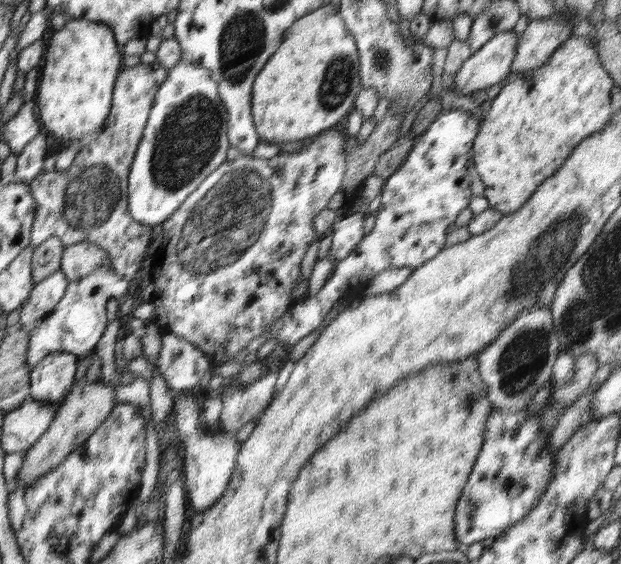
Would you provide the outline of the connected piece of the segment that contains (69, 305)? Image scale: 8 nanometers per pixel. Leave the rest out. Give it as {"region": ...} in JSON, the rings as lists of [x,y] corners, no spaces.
{"region":[[[111,265],[94,270],[81,281],[69,283],[65,295],[57,306],[30,332],[27,361],[25,361],[28,369],[31,370],[45,359],[47,354],[53,354],[53,352],[75,354],[79,363],[82,363],[87,356],[92,356],[96,352],[97,342],[108,325],[107,308],[105,307],[107,301],[110,298],[125,298],[128,290],[129,281],[115,274],[111,270]]]}

